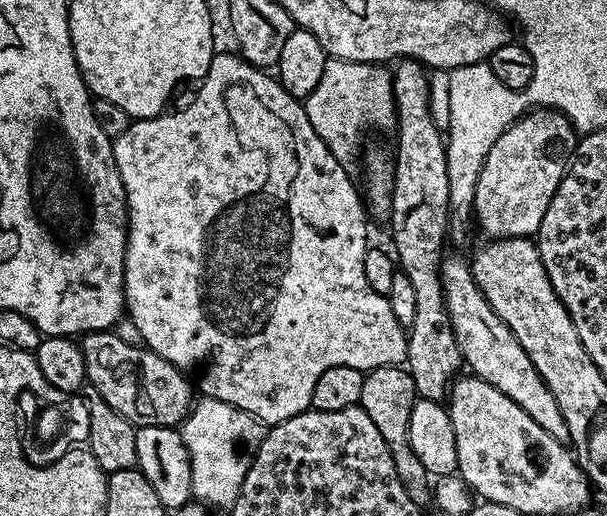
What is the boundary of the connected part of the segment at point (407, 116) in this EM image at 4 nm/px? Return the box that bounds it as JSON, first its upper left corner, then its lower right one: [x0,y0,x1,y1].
[387,59,463,400]

